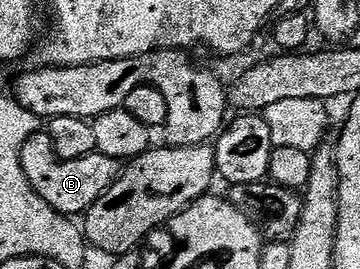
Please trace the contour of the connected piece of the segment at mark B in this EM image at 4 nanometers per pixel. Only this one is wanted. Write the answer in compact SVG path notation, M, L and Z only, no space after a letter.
M36 134L27 139L21 150L21 166L35 193L54 212L68 218L82 217L93 206L93 202L97 202L97 198L109 190L111 183L118 180L120 174L116 161L110 160L108 156L92 154L76 160L58 159L46 134Z

